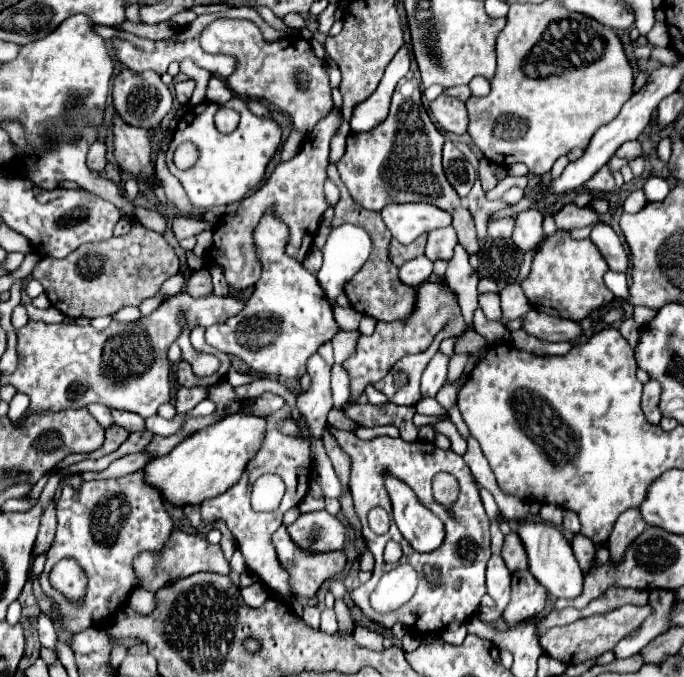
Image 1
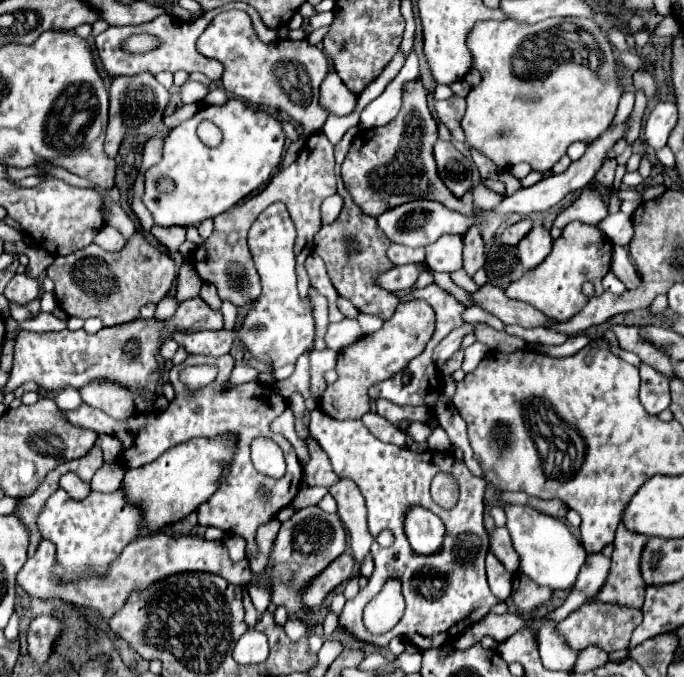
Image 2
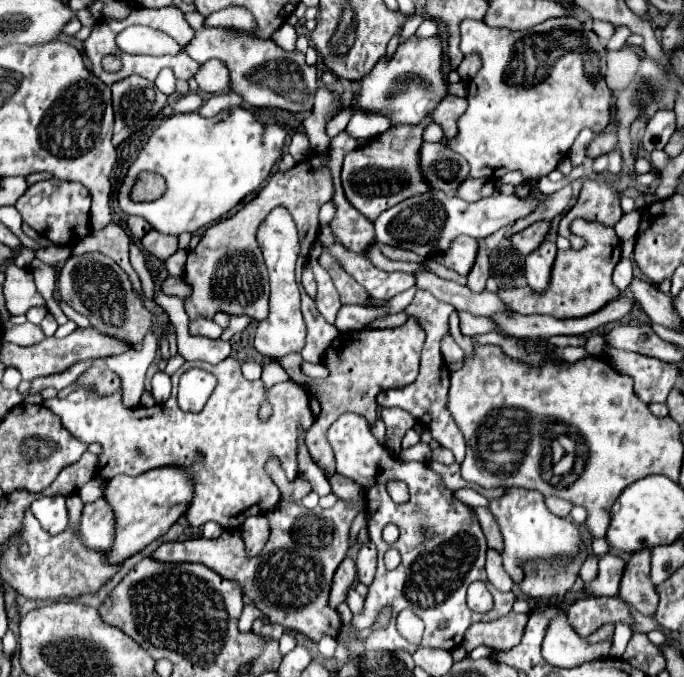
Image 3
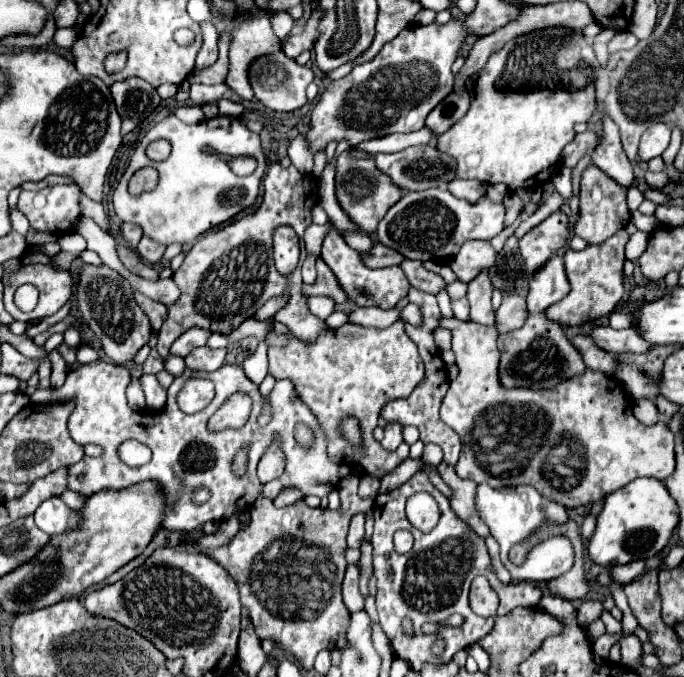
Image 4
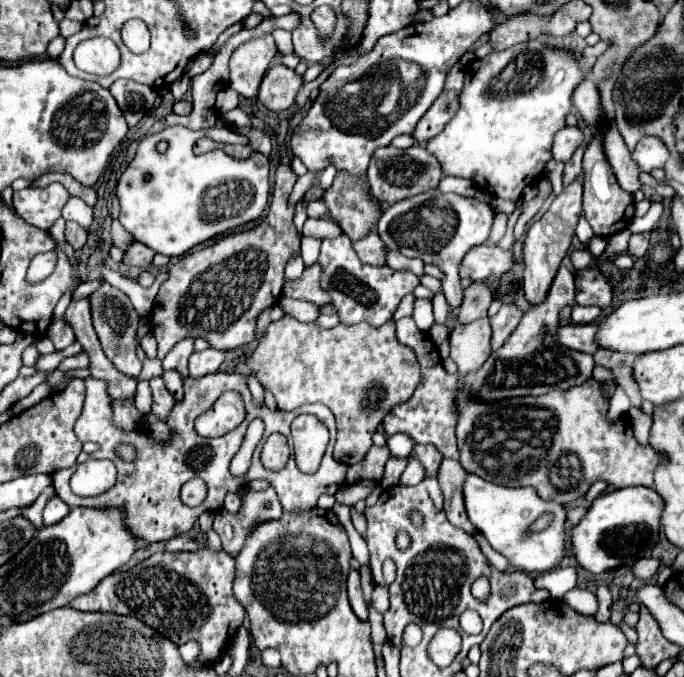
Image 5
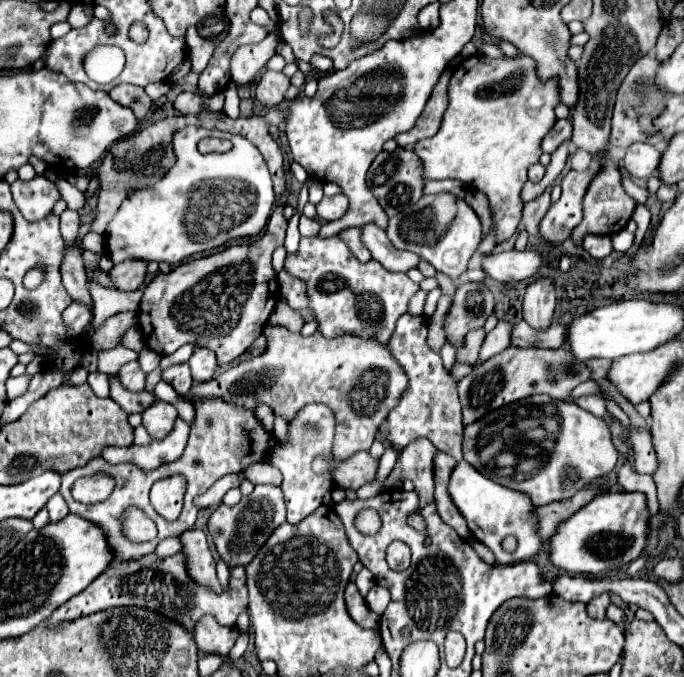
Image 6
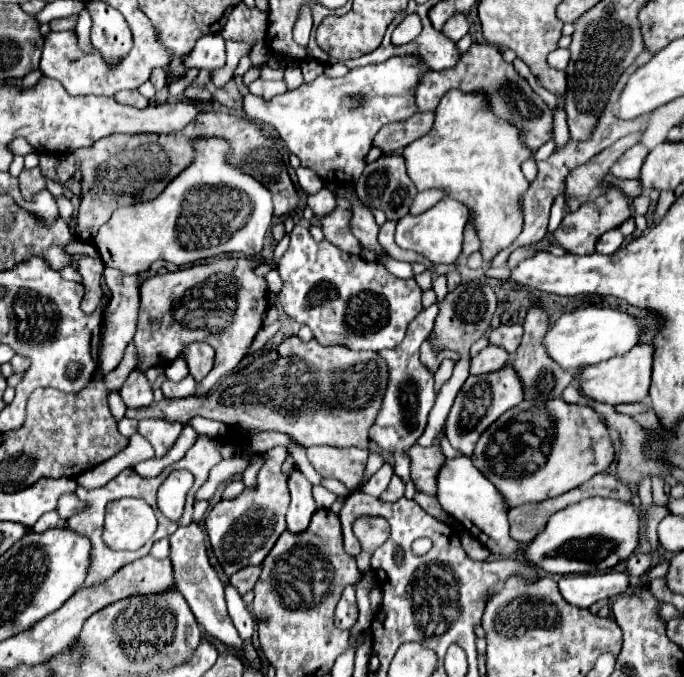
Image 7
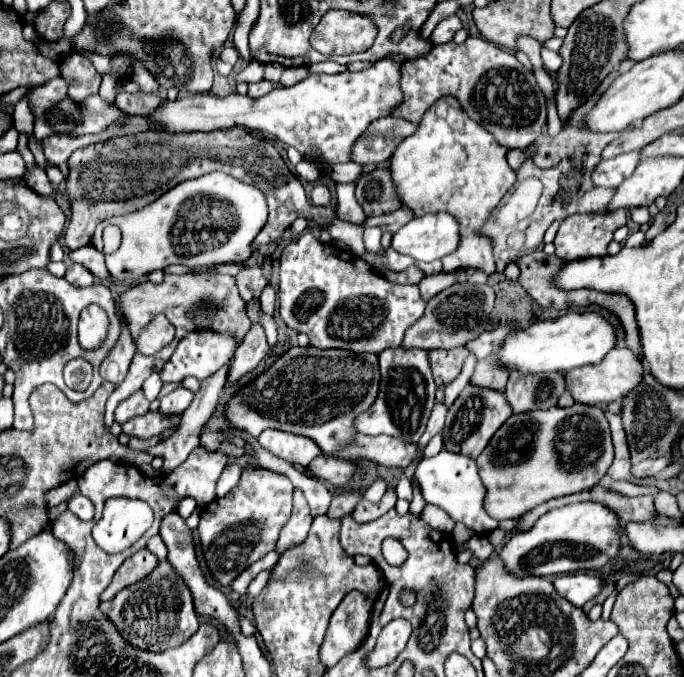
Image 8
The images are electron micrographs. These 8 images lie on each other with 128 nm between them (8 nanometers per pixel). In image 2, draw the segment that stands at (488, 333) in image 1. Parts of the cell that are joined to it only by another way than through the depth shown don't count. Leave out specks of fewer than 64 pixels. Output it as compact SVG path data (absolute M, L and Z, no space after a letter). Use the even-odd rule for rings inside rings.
M506 326L504 328L508 334L518 336L522 340L526 340L528 344L552 344L558 346L562 342L568 340L568 336L564 334L556 334L556 332L546 332L544 328L522 328L522 326Z

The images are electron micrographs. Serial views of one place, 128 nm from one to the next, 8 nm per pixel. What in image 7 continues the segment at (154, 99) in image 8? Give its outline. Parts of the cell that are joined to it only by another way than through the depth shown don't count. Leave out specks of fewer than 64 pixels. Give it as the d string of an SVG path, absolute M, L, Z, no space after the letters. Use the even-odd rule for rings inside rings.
M132 90L132 92L118 92L114 98L116 98L120 104L134 106L134 108L146 108L146 106L150 104L138 90Z

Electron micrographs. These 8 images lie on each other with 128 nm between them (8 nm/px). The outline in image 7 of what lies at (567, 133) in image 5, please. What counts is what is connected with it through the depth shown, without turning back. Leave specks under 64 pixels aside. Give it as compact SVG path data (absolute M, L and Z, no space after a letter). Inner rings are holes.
M472 44L468 52L460 54L460 60L446 70L440 72L424 72L420 74L416 86L416 108L418 112L436 110L440 98L448 90L460 90L466 94L484 94L488 108L508 124L520 128L520 140L528 148L540 148L544 142L552 138L552 112L548 104L530 88L530 84L516 72L516 68L502 58L502 52L490 44Z

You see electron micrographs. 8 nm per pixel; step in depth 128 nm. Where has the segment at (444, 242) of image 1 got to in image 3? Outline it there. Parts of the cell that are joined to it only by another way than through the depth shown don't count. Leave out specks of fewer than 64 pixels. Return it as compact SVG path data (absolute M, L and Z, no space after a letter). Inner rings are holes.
M458 236L456 242L452 242L452 248L438 256L438 262L444 264L446 268L456 270L462 276L468 276L468 272L474 266L478 254L478 240L468 238L468 236Z

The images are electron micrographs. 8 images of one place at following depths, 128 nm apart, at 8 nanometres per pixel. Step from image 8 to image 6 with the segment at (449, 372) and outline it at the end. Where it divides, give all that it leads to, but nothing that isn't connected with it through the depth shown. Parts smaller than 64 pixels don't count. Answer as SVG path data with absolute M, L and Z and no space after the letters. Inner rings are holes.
M444 294L444 296L440 298L440 302L438 302L436 312L428 318L428 340L426 340L426 342L428 342L430 350L434 350L434 352L440 352L442 346L446 344L446 336L444 336L442 322L444 322L444 316L446 316L450 304L452 304L452 298Z

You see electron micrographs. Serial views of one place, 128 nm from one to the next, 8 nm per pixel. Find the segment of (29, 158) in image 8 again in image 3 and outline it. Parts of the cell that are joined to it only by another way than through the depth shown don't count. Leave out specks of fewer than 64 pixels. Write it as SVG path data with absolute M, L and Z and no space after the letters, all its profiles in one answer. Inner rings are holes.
M56 178L36 182L16 202L22 220L34 228L40 236L46 236L54 244L74 246L78 240L90 234L90 192L76 182L60 182Z

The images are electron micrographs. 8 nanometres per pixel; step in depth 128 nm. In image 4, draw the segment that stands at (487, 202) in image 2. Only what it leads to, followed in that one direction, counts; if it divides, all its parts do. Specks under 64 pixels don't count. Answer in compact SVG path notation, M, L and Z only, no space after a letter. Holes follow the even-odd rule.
M452 180L452 184L448 184L448 190L456 196L456 198L464 198L468 202L476 202L486 194L486 184L480 184L480 180Z

